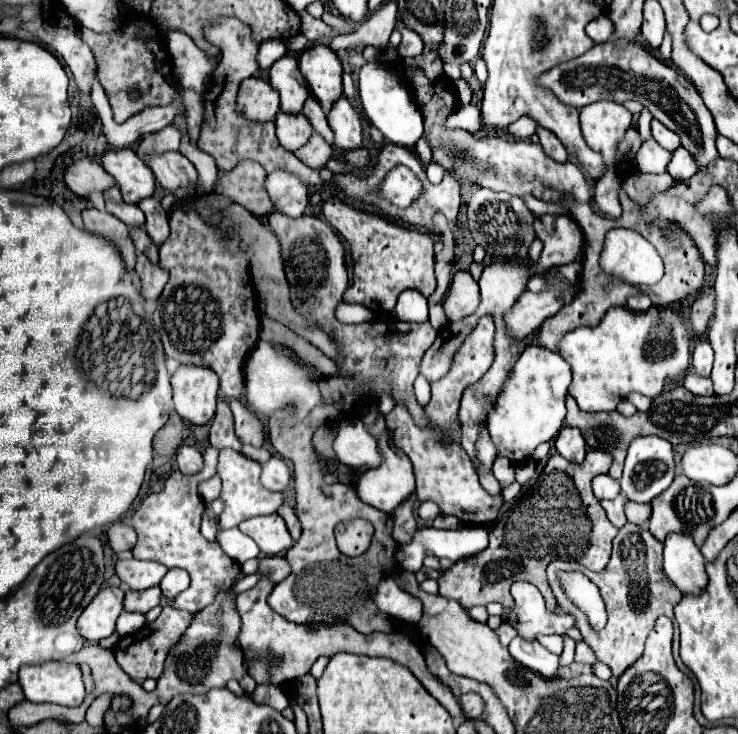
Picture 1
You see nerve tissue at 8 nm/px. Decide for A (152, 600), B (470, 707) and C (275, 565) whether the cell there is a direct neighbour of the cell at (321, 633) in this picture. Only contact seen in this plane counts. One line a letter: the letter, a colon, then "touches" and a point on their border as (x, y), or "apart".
A: apart
B: touches (462, 709)
C: touches (268, 580)

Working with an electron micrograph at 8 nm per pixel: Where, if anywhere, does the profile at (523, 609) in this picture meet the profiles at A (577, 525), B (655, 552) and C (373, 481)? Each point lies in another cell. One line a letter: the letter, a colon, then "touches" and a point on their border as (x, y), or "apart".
A: touches (536, 588)
B: touches (569, 614)
C: apart

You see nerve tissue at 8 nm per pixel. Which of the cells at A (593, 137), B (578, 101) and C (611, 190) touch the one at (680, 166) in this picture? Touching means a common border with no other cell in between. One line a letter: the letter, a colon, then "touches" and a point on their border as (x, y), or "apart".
A: apart
B: touches (692, 155)
C: apart

